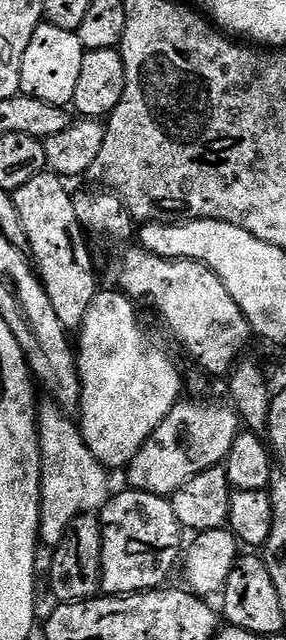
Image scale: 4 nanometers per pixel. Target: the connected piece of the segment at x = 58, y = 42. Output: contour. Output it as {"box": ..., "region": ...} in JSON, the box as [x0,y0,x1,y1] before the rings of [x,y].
{"box":[20,21,85,108],"region":[[[42,21],[35,33],[31,33],[27,53],[23,53],[20,94],[35,97],[35,101],[47,101],[47,105],[68,108],[75,97],[75,85],[79,85],[85,52],[76,31],[59,29]]]}

